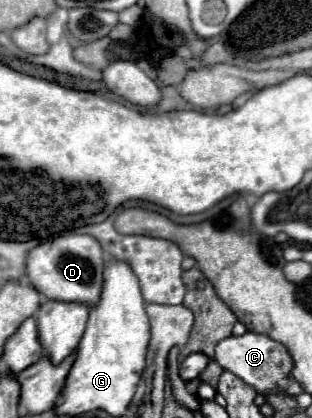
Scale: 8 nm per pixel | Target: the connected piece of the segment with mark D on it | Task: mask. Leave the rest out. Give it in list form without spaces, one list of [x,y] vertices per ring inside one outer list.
[[[64,233],[30,249],[26,259],[26,275],[28,281],[48,299],[96,303],[102,291],[104,257],[106,255],[94,237]]]

